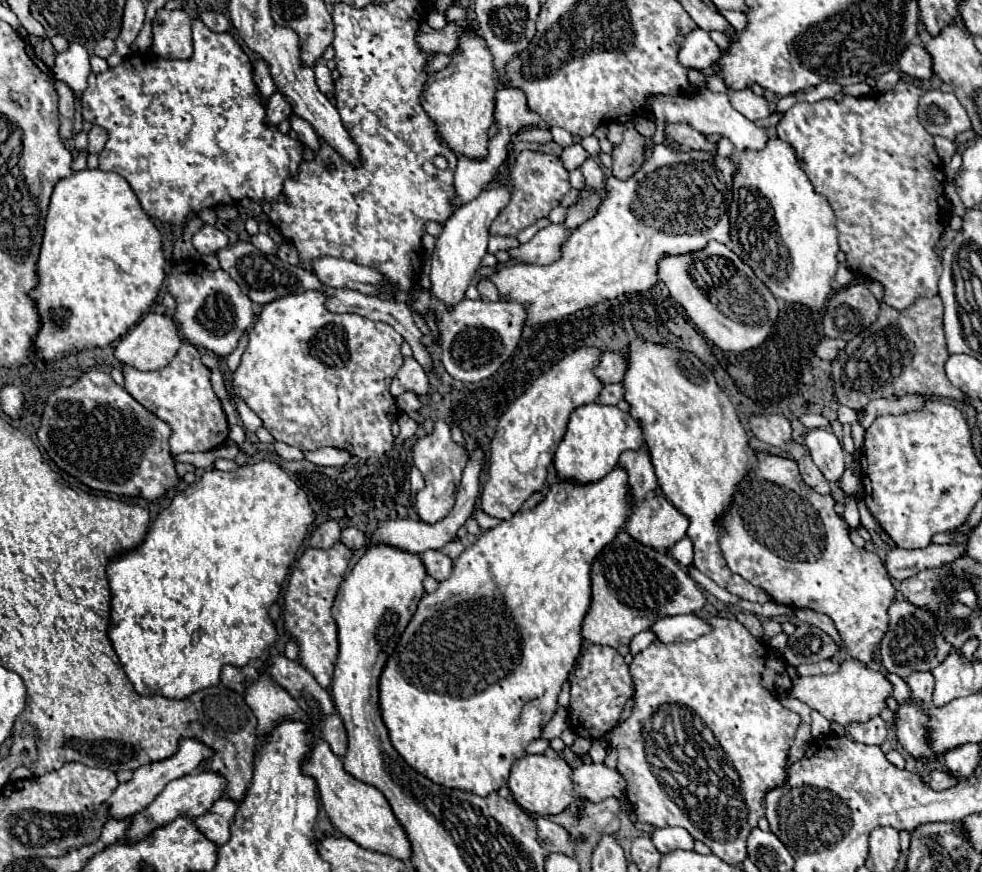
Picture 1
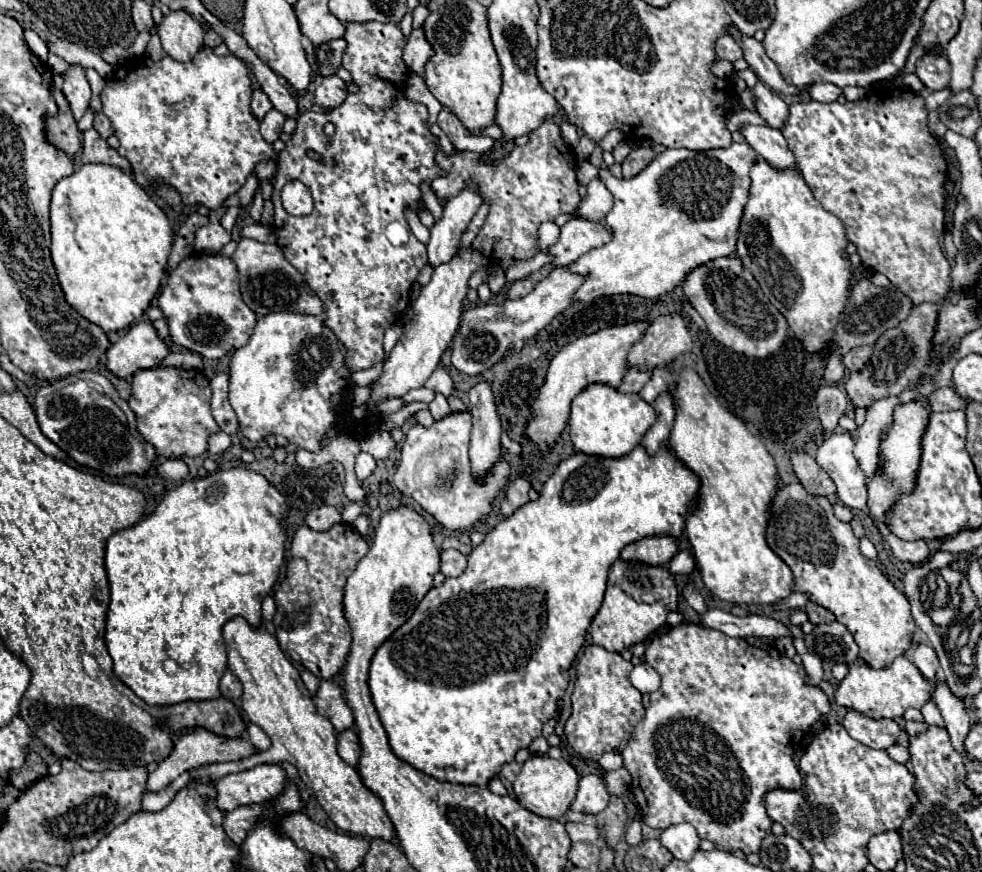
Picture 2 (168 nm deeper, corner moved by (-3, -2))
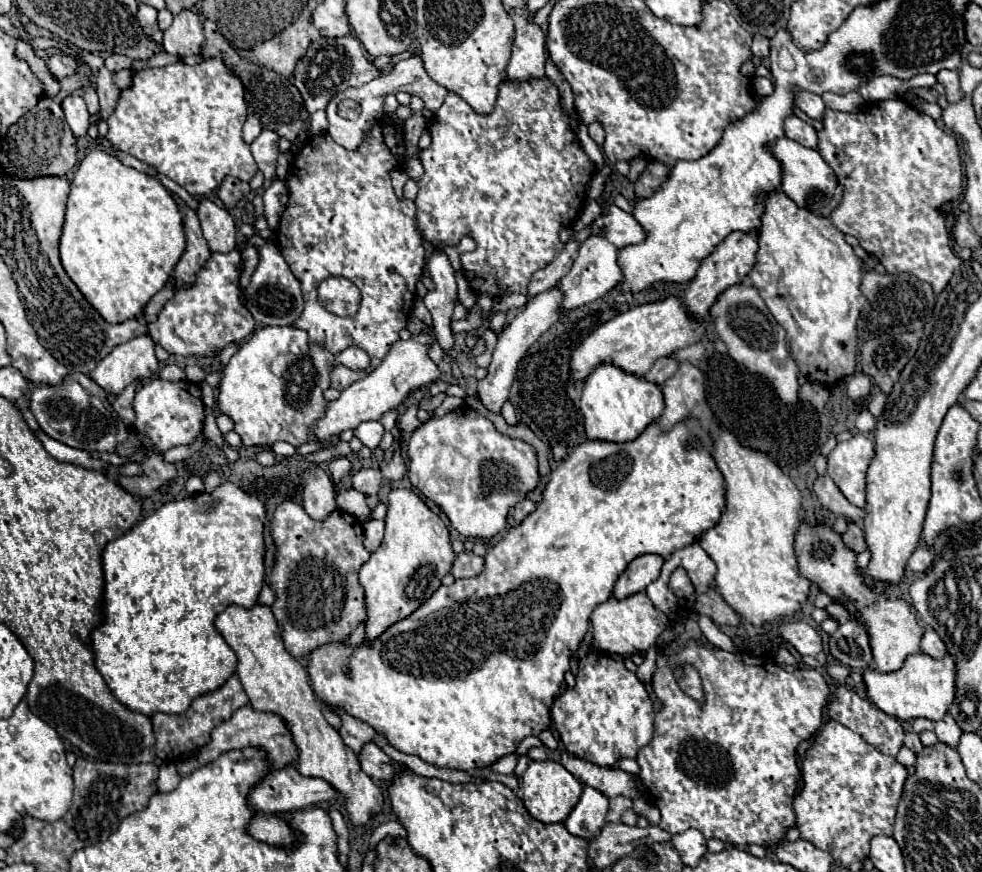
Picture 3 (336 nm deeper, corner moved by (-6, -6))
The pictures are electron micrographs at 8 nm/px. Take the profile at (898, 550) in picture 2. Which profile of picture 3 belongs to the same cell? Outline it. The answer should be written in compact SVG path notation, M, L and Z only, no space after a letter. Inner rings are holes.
M917 547L917 549L913 551L913 555L909 557L909 561L907 561L907 567L909 567L911 571L915 571L915 573L923 573L923 571L927 571L927 569L931 567L933 557L935 557L935 553L933 553L931 549L927 549L927 547Z

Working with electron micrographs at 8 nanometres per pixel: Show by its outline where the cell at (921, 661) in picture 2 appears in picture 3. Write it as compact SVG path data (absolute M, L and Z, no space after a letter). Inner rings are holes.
M927 629L927 631L925 631L925 635L923 635L923 639L921 639L921 651L923 651L925 655L931 655L933 659L943 659L943 655L947 653L943 641L939 639L939 635L937 635L933 629Z

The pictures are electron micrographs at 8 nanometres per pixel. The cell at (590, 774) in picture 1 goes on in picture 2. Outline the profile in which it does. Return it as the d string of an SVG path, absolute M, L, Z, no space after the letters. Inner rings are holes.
M586 775L578 783L578 795L570 809L596 815L608 805L608 799L610 799L610 795L608 795L602 779L598 775Z

